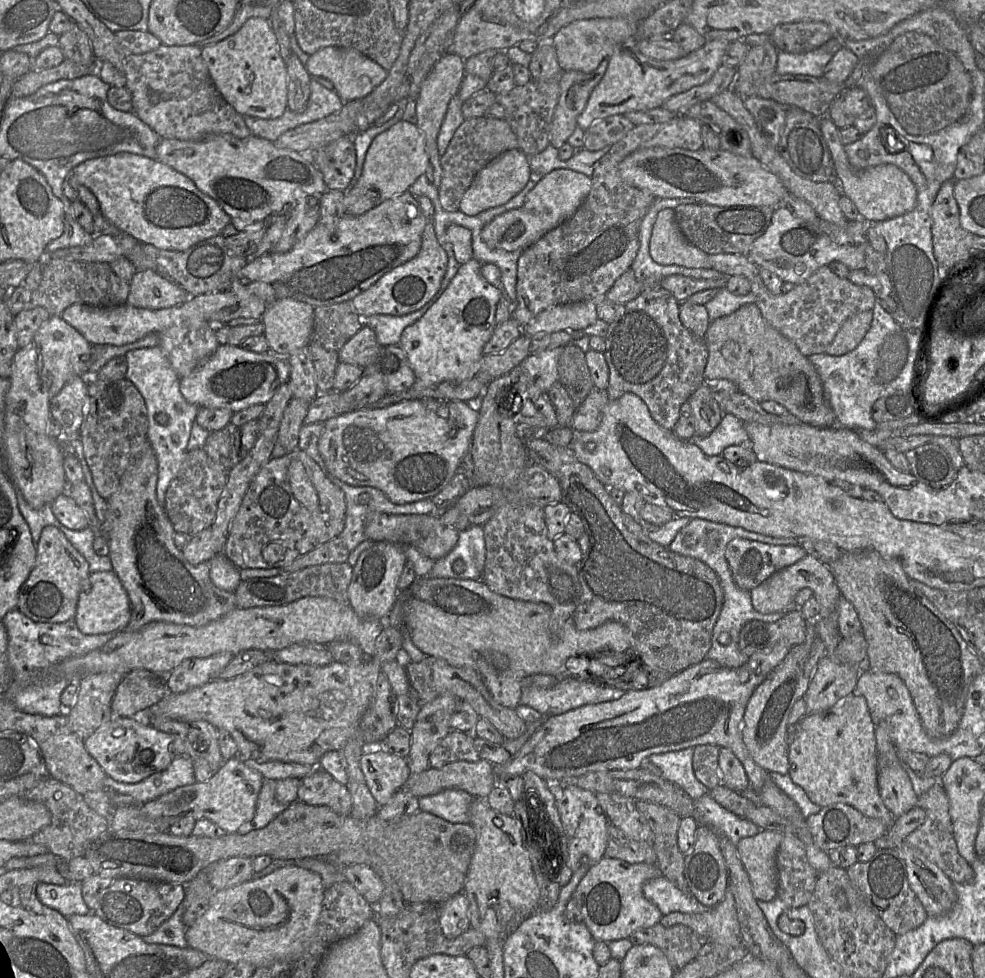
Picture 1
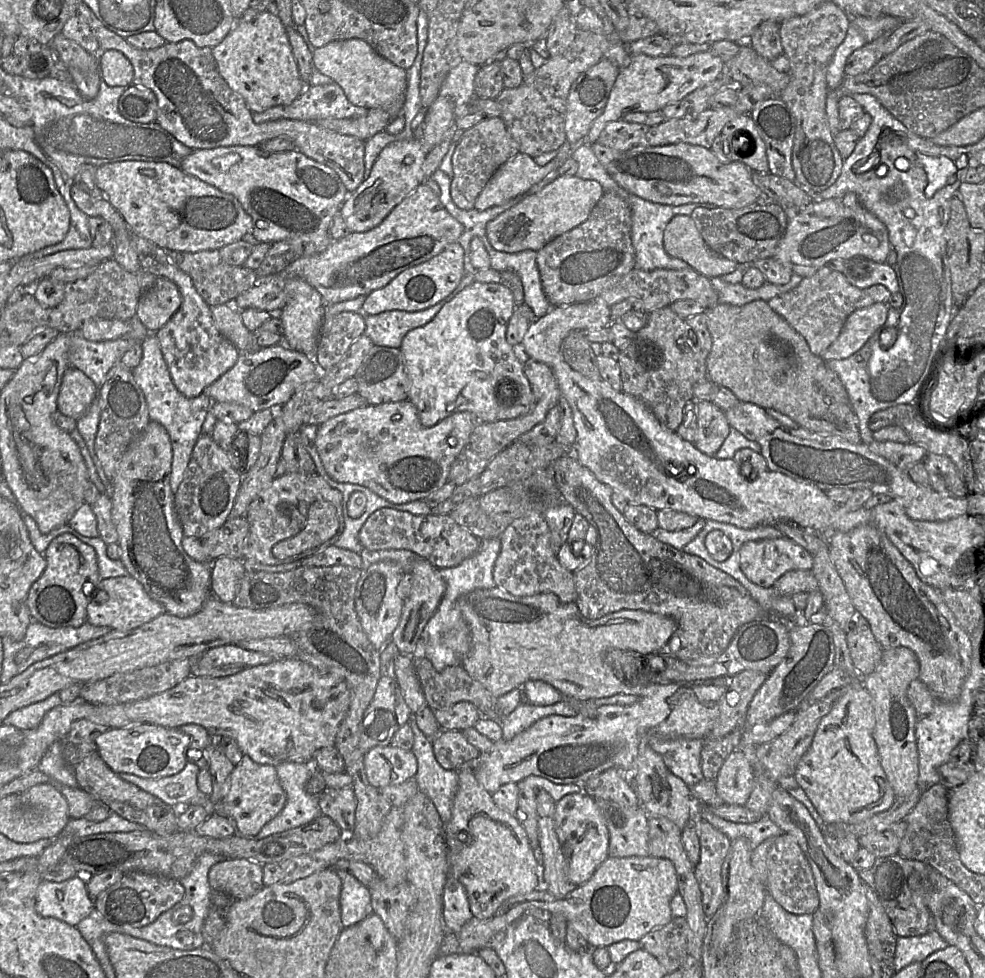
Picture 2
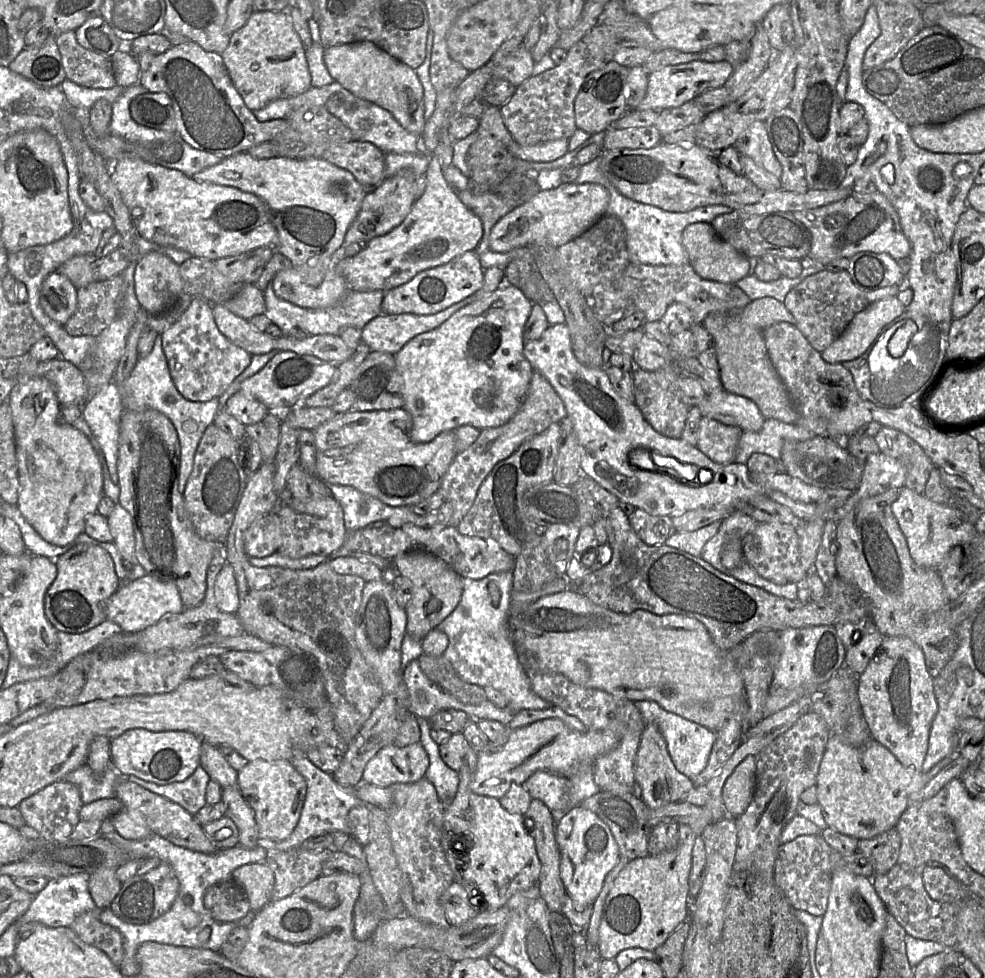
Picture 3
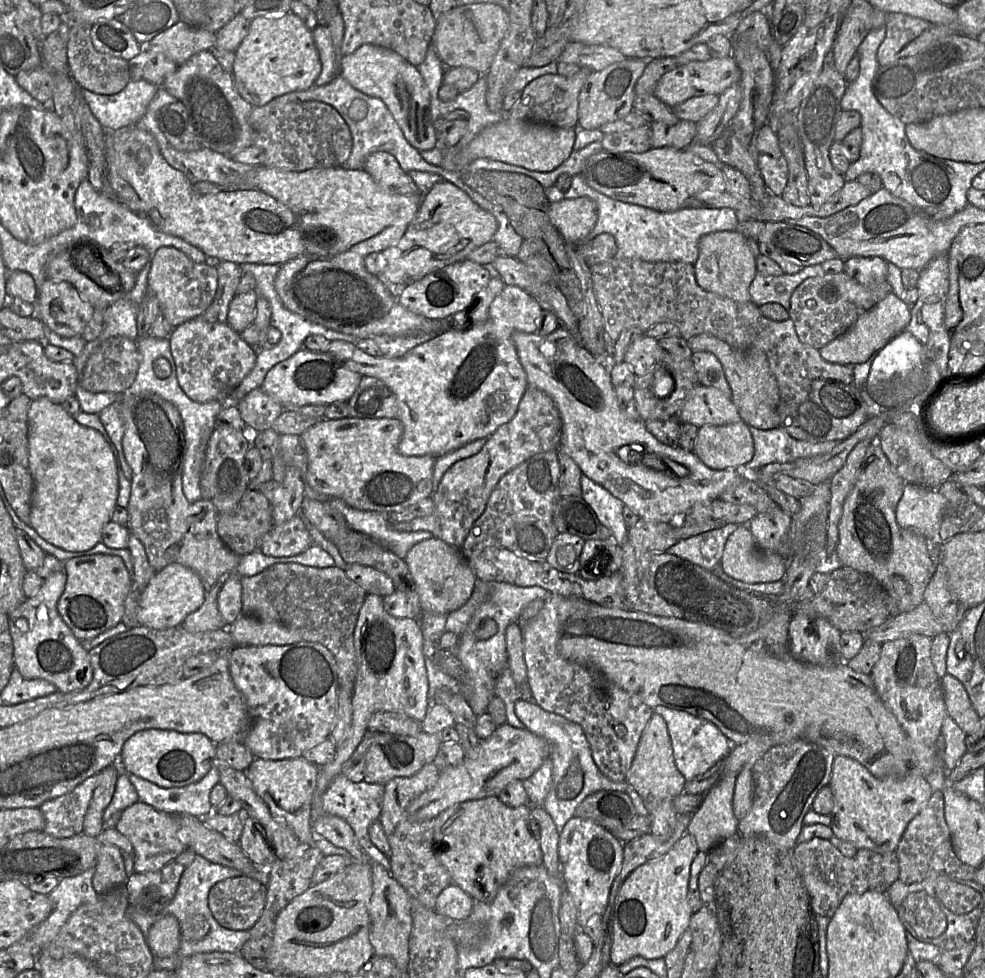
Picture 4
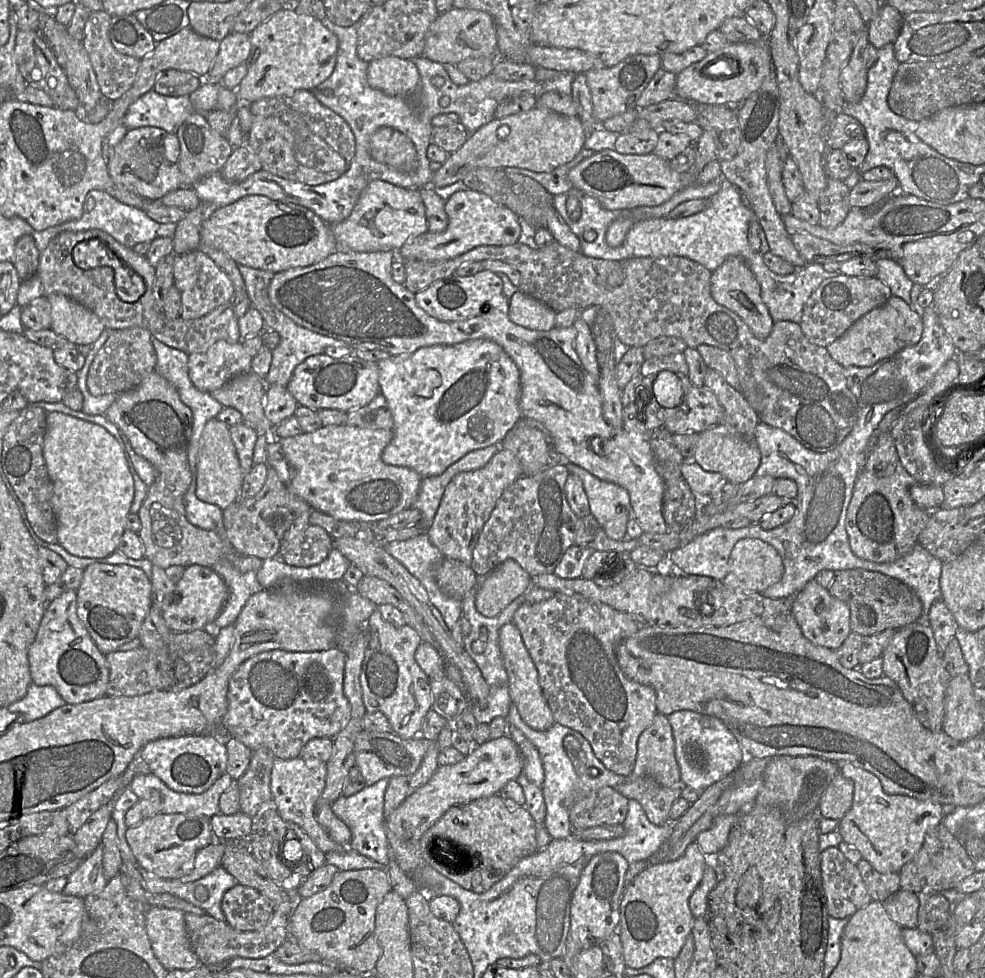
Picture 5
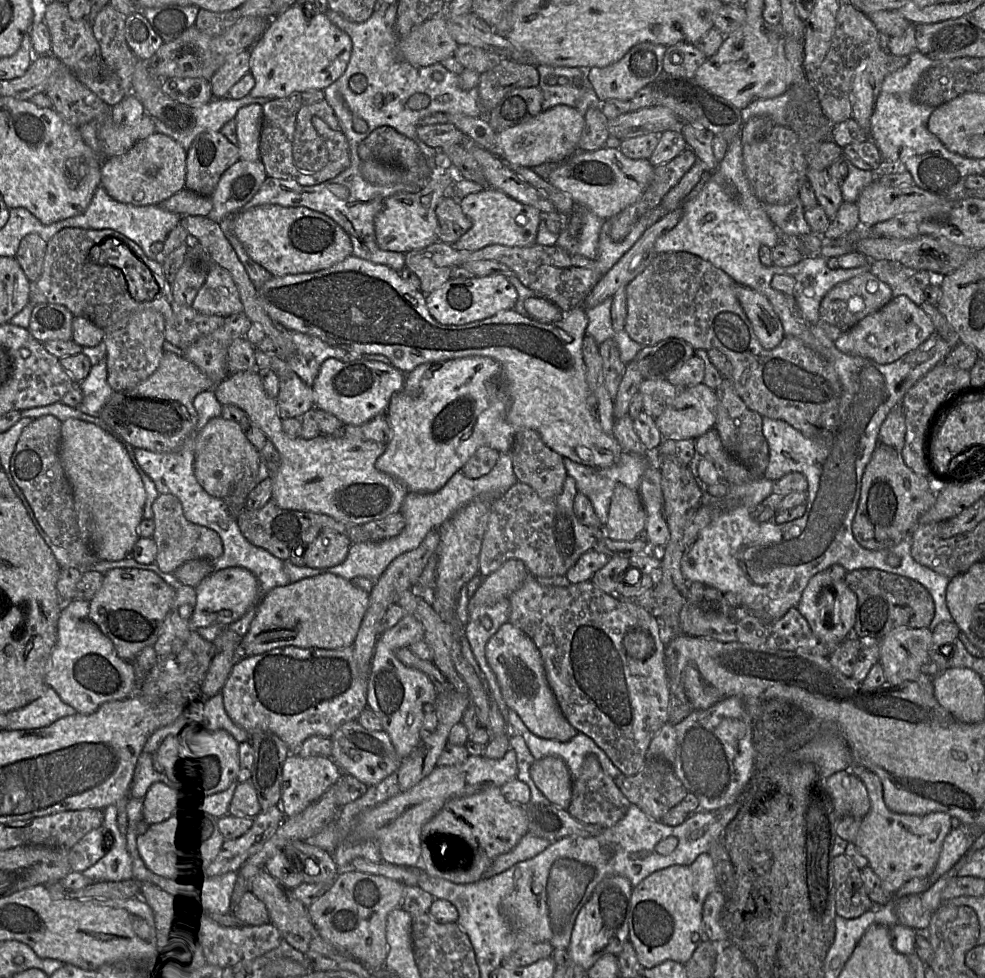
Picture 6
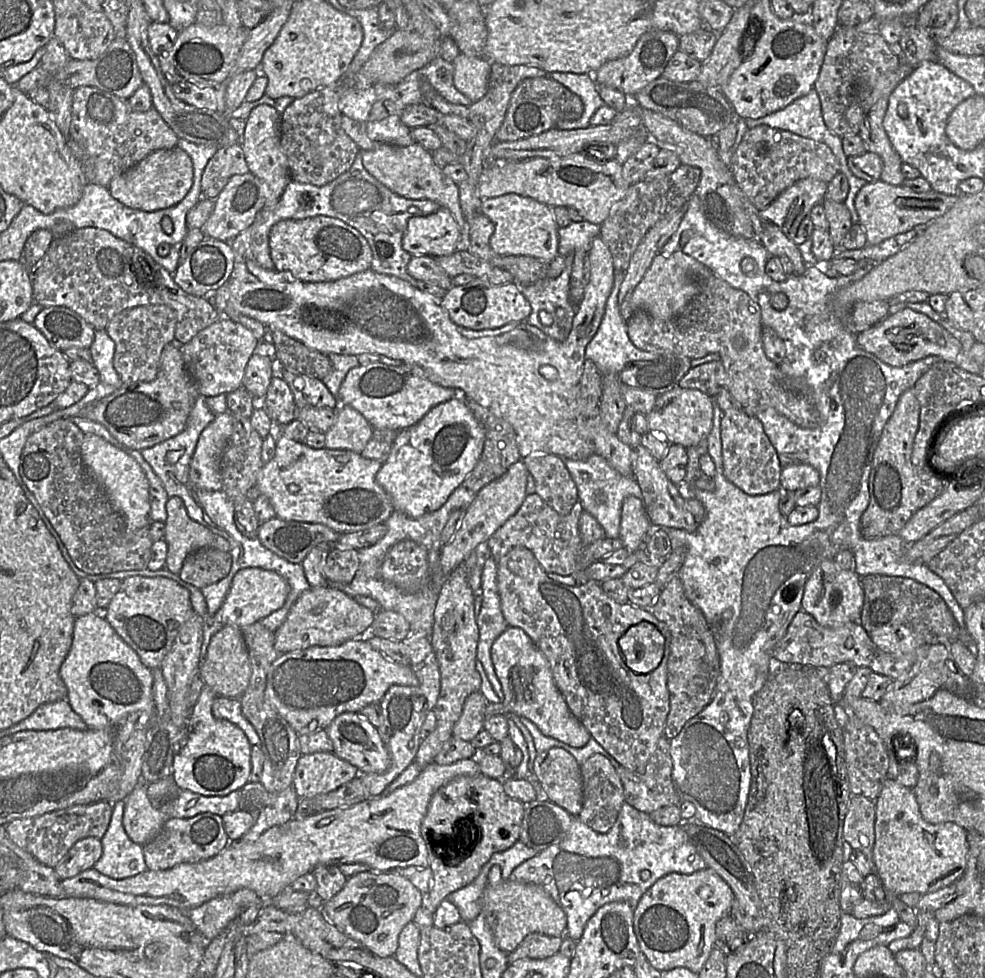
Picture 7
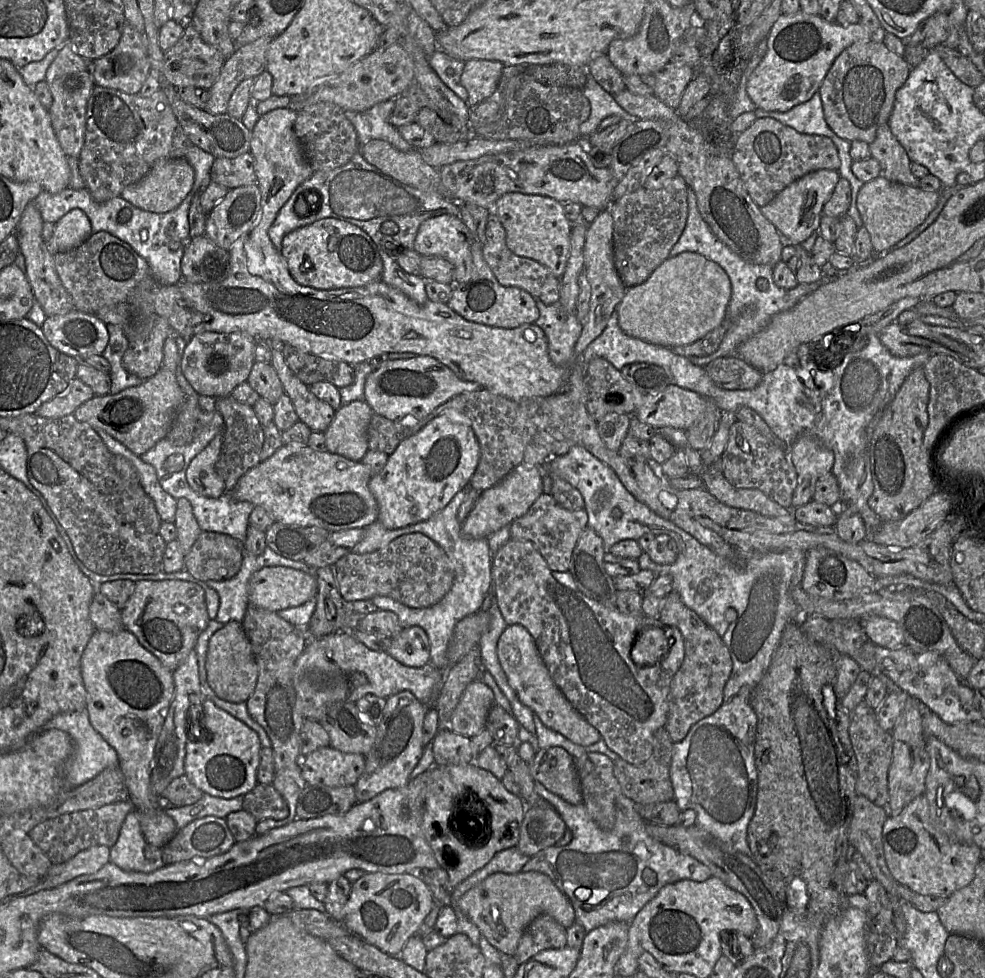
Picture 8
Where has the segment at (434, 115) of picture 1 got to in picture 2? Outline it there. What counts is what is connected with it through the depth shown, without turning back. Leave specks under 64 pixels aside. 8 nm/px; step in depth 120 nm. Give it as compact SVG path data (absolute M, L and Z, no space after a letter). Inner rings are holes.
M463 60L450 70L438 97L447 97L455 106L470 106L475 96L474 80L479 66Z

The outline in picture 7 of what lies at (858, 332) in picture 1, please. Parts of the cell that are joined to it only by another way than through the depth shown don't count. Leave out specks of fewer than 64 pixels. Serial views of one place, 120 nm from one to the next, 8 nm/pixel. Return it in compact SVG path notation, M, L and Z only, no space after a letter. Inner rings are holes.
M902 308L897 312L889 313L881 322L856 335L857 344L865 351L875 355L890 366L904 366L912 361L925 358L929 355L939 356L941 359L955 364L957 356L963 351L961 342L952 336L944 327L927 315L910 308Z

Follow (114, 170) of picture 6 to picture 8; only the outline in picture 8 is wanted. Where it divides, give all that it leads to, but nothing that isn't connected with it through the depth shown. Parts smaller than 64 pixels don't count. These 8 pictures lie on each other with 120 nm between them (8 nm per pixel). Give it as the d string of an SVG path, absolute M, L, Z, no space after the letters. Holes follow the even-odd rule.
M184 158L163 159L156 162L138 182L126 186L120 197L133 206L153 213L165 213L176 208L194 184L194 170Z

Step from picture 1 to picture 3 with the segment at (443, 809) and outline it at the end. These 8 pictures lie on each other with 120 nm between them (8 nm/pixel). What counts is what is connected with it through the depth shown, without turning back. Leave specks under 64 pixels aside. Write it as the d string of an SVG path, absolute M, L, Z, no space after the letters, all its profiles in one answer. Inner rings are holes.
M417 718L420 729L419 743L429 758L429 767L424 777L431 782L438 798L447 805L455 796L459 784L459 772L450 769L441 759L439 745L430 736L430 725L427 719Z

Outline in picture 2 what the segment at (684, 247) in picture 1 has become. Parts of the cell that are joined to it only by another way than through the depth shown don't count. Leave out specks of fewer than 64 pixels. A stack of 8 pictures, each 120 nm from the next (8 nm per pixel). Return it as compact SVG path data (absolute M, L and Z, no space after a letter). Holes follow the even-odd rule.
M676 215L664 230L663 247L668 255L685 261L698 273L708 277L720 277L733 272L739 266L710 249L690 216Z

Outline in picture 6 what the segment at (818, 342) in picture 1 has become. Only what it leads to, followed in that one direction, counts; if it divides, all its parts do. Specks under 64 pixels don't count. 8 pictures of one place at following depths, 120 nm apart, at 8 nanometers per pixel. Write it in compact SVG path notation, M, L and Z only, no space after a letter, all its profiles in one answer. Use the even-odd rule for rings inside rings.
M869 271L865 272L835 285L827 292L819 308L819 325L831 340L836 341L864 317L888 304L892 298L892 290L886 283Z

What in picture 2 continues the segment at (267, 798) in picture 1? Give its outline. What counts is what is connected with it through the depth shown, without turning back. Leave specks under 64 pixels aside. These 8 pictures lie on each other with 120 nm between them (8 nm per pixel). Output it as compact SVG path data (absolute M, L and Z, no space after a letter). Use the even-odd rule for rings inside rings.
M283 763L275 768L286 794L286 804L275 818L263 826L257 836L248 838L261 839L296 828L312 822L322 814L318 795L309 794L306 790L316 770L312 763Z

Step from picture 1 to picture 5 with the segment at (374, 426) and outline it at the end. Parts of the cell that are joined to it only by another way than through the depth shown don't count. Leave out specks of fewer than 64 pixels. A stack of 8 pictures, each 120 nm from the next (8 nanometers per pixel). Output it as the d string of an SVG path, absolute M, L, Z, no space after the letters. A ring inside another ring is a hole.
M342 424L334 426L321 426L319 429L313 432L303 432L296 436L279 439L282 449L292 469L292 478L287 486L294 495L304 500L307 504L310 504L314 509L323 512L336 520L377 523L382 519L397 514L409 507L412 507L412 504L419 493L423 477L410 468L387 465L382 461L382 453L389 445L392 438L393 430L359 428Z

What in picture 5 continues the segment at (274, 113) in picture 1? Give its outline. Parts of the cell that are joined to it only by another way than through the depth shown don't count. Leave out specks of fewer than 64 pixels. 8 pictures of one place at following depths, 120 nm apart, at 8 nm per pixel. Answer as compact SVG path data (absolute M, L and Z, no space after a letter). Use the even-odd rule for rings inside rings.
M286 6L259 24L250 34L247 74L236 93L241 104L281 97L298 90L313 90L328 79L336 65L338 38L320 20Z

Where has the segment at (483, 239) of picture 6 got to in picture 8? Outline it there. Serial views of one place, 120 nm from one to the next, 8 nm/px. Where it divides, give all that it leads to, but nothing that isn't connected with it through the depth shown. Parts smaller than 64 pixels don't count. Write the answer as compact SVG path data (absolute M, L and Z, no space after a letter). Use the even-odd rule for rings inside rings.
M510 192L502 195L492 208L506 232L506 245L517 256L530 258L548 268L560 279L565 272L573 225L564 212L564 204L541 195Z

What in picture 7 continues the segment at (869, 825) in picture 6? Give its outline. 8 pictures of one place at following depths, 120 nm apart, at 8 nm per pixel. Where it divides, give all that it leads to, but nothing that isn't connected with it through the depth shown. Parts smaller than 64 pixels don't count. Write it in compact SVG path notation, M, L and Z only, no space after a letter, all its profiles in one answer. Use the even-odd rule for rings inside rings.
M886 778L875 800L875 842L873 871L878 875L885 891L883 902L863 898L853 908L856 918L881 915L891 906L891 900L904 893L921 895L935 892L954 884L965 872L969 843L967 831L954 822L931 824L921 815L912 789Z

